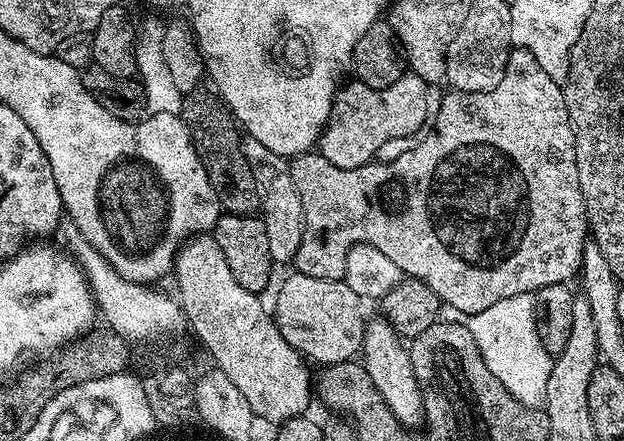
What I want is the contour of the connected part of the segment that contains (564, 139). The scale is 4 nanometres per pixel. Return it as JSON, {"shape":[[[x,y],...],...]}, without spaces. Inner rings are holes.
{"shape":[[[513,48],[509,52],[503,80],[499,80],[499,84],[495,84],[491,92],[463,92],[450,89],[449,95],[442,100],[441,107],[438,110],[436,107],[435,117],[428,129],[420,135],[419,141],[407,152],[403,152],[403,156],[395,156],[395,160],[390,162],[374,160],[366,166],[348,170],[335,168],[335,164],[331,164],[331,160],[327,160],[319,152],[298,154],[289,162],[291,180],[295,180],[295,188],[299,188],[299,200],[303,200],[305,221],[303,240],[299,244],[299,252],[295,252],[292,261],[296,273],[318,280],[344,279],[347,252],[351,247],[365,242],[383,252],[387,260],[391,260],[401,269],[402,275],[425,282],[427,288],[431,288],[431,292],[435,292],[435,296],[441,299],[445,306],[459,308],[462,316],[483,312],[483,308],[491,308],[491,304],[499,304],[499,300],[507,300],[511,296],[533,294],[547,284],[568,283],[569,277],[572,274],[574,277],[581,269],[583,248],[590,237],[590,232],[583,204],[583,192],[579,192],[579,168],[575,168],[575,144],[561,87],[562,83],[551,80],[551,76],[547,76],[547,72],[539,68],[539,60],[535,60],[531,52]]]}

